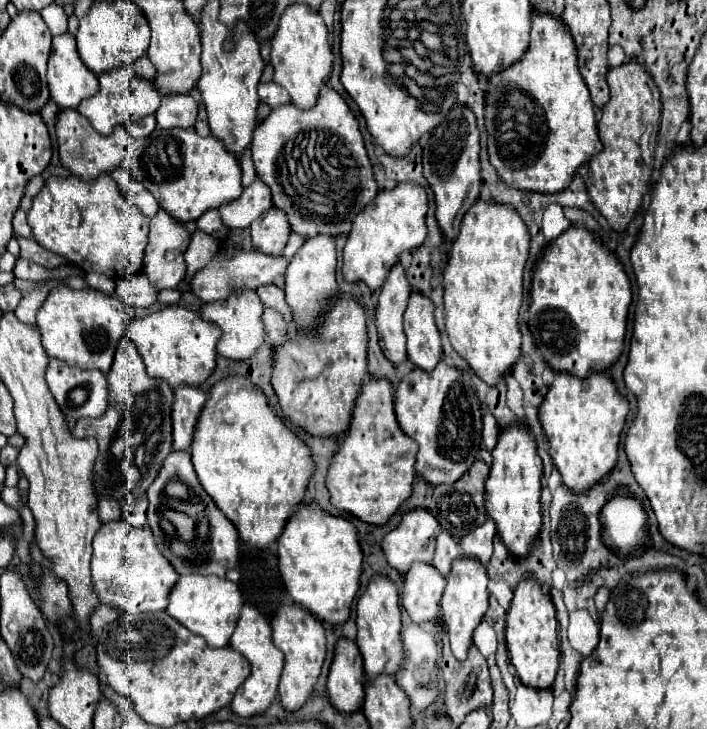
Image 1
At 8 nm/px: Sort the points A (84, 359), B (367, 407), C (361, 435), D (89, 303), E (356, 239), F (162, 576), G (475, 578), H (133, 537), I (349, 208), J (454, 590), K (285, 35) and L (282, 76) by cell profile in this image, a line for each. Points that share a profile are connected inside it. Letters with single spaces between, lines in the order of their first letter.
A D
B C
E
F H
G J
I
K L

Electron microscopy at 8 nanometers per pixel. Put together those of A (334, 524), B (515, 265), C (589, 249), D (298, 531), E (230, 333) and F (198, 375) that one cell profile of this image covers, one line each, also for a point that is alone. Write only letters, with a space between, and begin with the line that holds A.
A D
B
C
E
F

